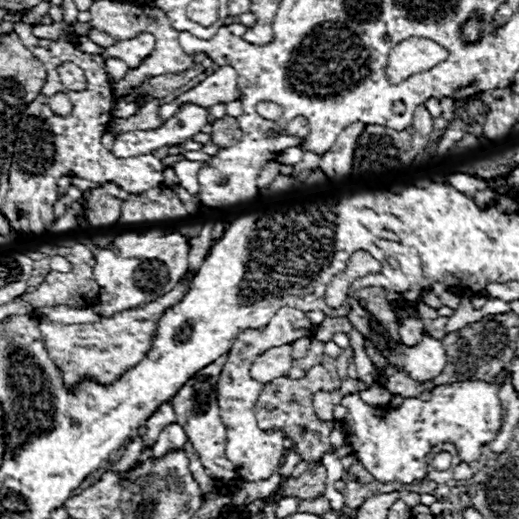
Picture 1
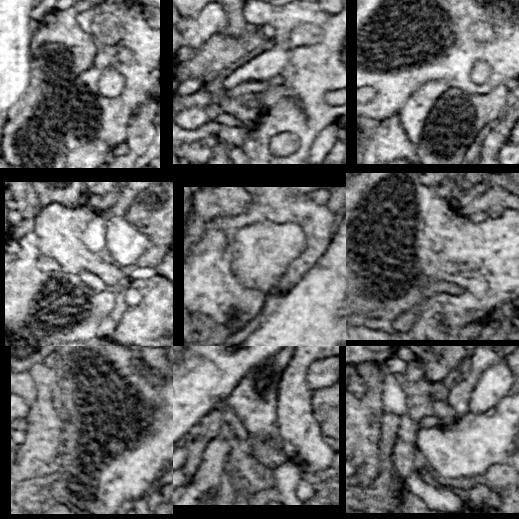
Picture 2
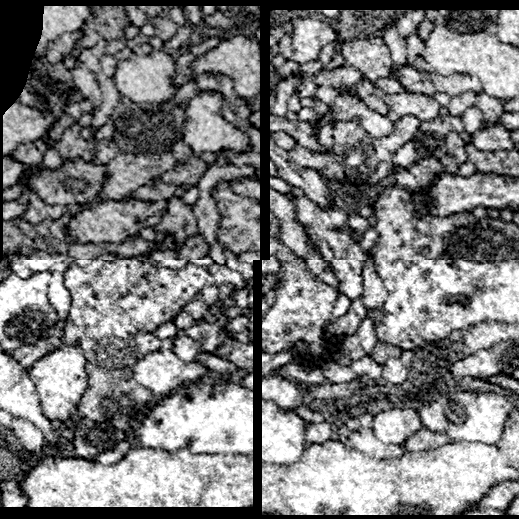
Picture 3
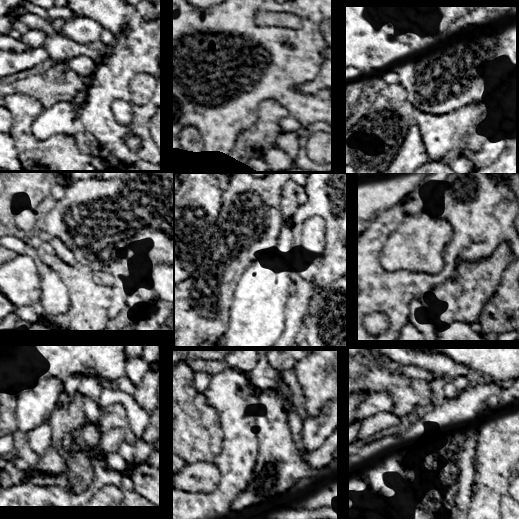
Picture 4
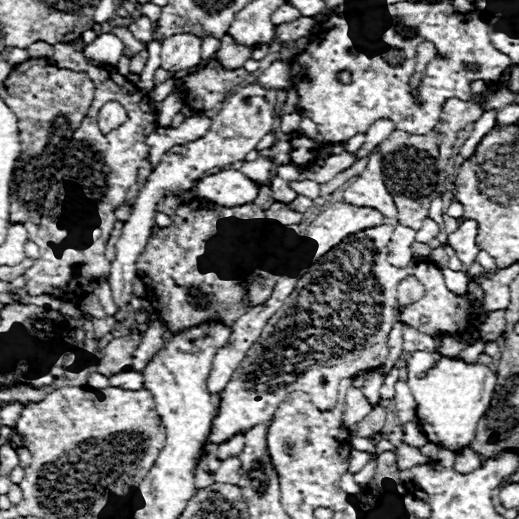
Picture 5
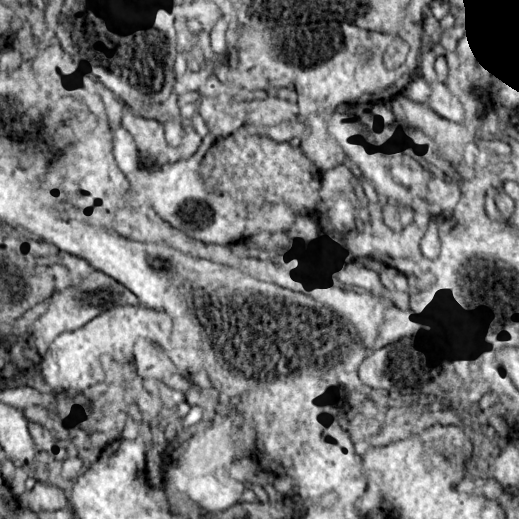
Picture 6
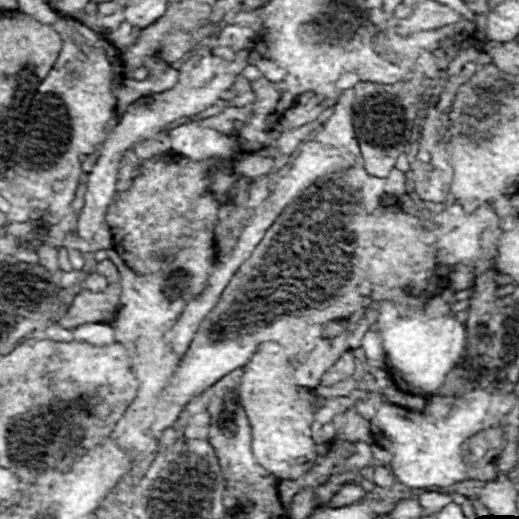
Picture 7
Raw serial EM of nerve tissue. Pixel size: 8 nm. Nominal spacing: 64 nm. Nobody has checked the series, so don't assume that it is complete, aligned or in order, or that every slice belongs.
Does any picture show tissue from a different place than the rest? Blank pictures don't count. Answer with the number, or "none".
3

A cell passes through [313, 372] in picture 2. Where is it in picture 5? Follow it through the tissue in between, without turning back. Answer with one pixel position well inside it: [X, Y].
[357, 409]

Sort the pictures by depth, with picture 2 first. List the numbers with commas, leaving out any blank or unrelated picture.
2, 4, 1, 6, 7, 5

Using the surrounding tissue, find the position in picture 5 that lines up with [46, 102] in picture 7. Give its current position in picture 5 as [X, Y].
[80, 150]

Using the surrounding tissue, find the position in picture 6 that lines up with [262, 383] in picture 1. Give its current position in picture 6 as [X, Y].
[132, 351]

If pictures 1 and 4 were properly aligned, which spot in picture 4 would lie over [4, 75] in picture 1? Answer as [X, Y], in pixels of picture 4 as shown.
[203, 313]

